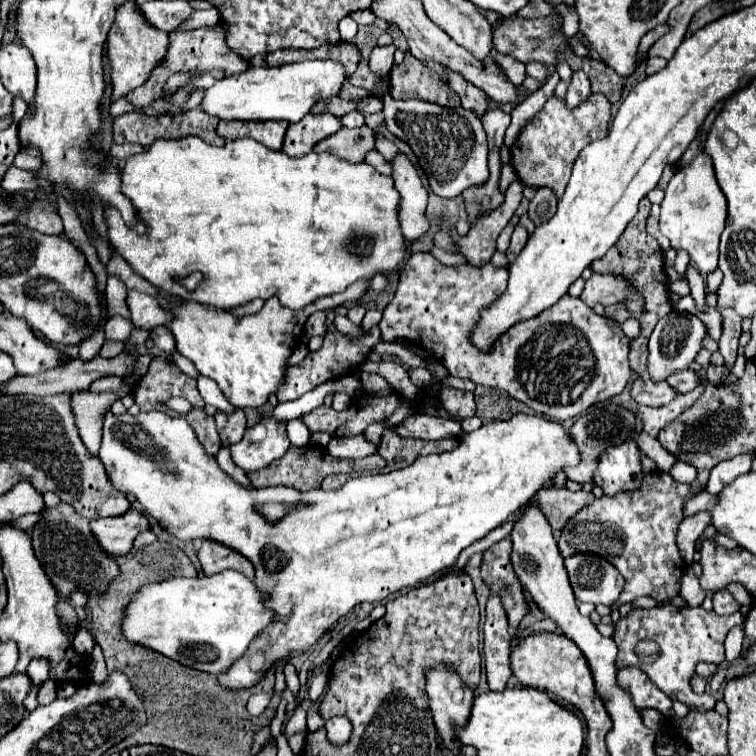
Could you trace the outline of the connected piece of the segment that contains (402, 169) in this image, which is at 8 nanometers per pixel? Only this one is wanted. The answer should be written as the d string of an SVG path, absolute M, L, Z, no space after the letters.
M397 153L391 161L393 167L393 181L401 195L401 209L399 221L403 227L403 235L409 241L415 241L429 229L429 221L425 217L425 207L429 193L421 183L421 177L409 157L405 153Z

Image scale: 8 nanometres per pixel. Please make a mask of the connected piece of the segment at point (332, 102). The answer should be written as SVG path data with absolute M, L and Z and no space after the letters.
M325 99L323 103L317 103L315 107L313 107L313 113L319 113L319 111L329 111L329 113L333 113L335 117L343 117L345 113L349 113L349 111L355 111L355 109L359 109L359 103L357 101L345 101L345 99Z

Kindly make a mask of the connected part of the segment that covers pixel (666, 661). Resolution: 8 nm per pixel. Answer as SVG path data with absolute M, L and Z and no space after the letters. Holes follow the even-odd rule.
M665 603L663 607L653 607L653 609L639 609L633 607L625 617L621 617L615 623L615 633L613 639L619 645L619 655L617 655L617 667L633 665L641 667L647 677L661 689L665 691L671 699L677 699L685 705L695 705L699 711L709 711L715 707L715 699L711 695L695 695L691 689L691 677L695 675L695 665L701 661L709 663L723 663L725 661L725 637L731 627L743 623L741 613L733 613L729 617L719 617L715 611L705 611L703 607L683 607L677 609L671 603ZM641 639L653 639L659 645L659 657L655 663L641 663L635 647Z

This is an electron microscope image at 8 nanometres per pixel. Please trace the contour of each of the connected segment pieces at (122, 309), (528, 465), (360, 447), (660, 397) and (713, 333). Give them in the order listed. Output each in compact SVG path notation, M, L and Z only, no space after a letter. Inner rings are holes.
M109 277L105 293L107 293L107 309L109 309L109 313L119 313L123 317L129 317L129 309L125 305L127 287L117 277Z
M109 409L103 417L99 459L103 461L113 487L121 493L133 493L145 511L171 535L181 541L215 539L233 547L253 563L255 583L259 591L269 595L267 607L275 609L277 619L259 639L255 639L255 643L251 643L247 655L219 677L223 685L241 689L255 685L277 659L291 659L305 653L355 605L365 601L377 603L403 587L415 587L439 571L449 569L465 547L483 539L513 513L529 505L541 489L551 487L559 471L577 467L581 463L581 453L561 423L519 413L509 421L487 423L473 433L465 433L453 451L419 457L413 465L387 475L349 479L337 491L311 489L303 493L291 487L245 489L217 465L215 457L203 451L193 427L185 419L169 417L163 411L113 415ZM267 503L283 503L283 507L291 507L291 511L287 511L279 523L267 523L267 519L263 519L263 507L267 507ZM271 547L287 559L283 567L275 563Z
M357 435L357 437L349 437L349 439L331 439L331 443L327 445L327 451L333 457L359 459L359 457L367 457L367 455L375 453L377 447L367 443L363 435Z
M641 377L633 383L631 395L639 405L663 407L671 403L679 393L669 383L651 383L649 377Z
M708 306L706 313L696 311L695 315L705 323L710 336L718 342L722 331L722 318L716 308Z

